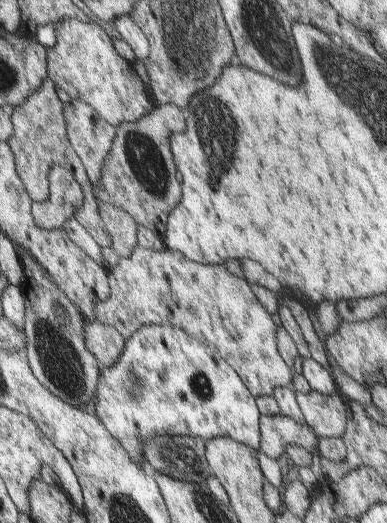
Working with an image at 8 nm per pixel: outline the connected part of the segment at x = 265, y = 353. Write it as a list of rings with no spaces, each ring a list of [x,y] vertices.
[[[138,244],[127,260],[119,259],[117,268],[110,274],[113,287],[111,298],[107,298],[107,302],[98,302],[93,306],[93,312],[97,322],[114,326],[124,340],[133,338],[143,326],[149,324],[173,324],[175,328],[181,328],[198,338],[199,342],[207,343],[225,362],[230,363],[245,380],[256,399],[258,396],[273,397],[277,388],[291,388],[294,372],[278,351],[279,323],[276,316],[269,314],[261,306],[251,290],[251,285],[243,278],[235,276],[225,265],[199,263],[169,248],[163,252],[151,252]]]

